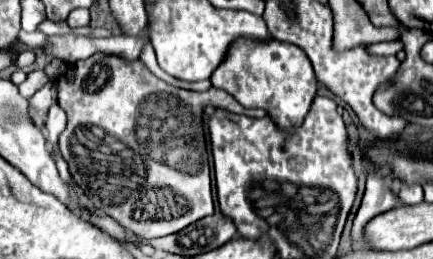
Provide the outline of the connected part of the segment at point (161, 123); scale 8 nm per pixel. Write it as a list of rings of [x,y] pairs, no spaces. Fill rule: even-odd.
[[[95,53],[85,61],[77,61],[75,83],[69,85],[65,77],[59,77],[59,105],[67,113],[67,129],[59,137],[59,147],[63,159],[69,163],[73,181],[91,199],[97,211],[107,213],[119,221],[125,229],[133,231],[143,239],[165,237],[185,229],[187,225],[213,215],[211,199],[211,179],[207,147],[203,137],[203,105],[227,107],[231,113],[241,113],[249,117],[265,117],[263,109],[245,109],[229,93],[221,89],[209,89],[203,93],[183,91],[165,81],[157,79],[139,59],[127,61],[119,55]],[[137,185],[147,185],[147,191],[139,193]],[[153,193],[163,195],[163,203],[153,207]],[[139,207],[139,221],[133,219]]]

